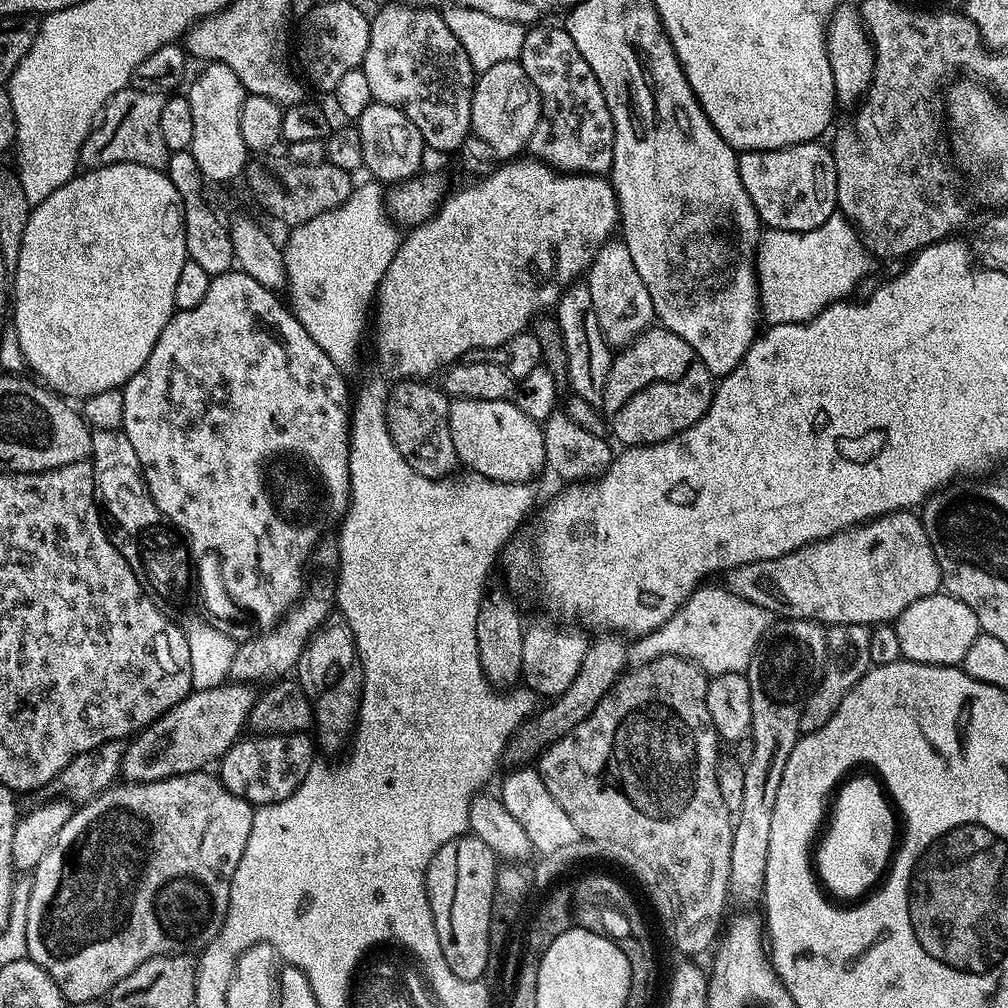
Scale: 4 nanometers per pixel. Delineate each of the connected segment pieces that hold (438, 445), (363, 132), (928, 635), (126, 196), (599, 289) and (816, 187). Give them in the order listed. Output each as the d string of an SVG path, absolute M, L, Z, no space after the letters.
M404 378L396 382L386 409L388 429L392 435L392 445L414 471L431 480L444 480L458 468L454 442L448 429L450 400L439 387L431 388L428 384L431 383L416 378Z
M373 102L358 121L360 145L364 155L363 167L369 168L371 175L381 182L408 180L421 171L423 150L422 134L402 110L389 104Z
M943 591L926 598L918 598L918 602L906 606L906 610L902 610L902 614L894 622L894 627L903 659L915 664L933 664L943 668L963 665L966 650L970 650L974 638L982 634L974 610L970 610L966 602Z
M107 164L105 168L81 171L70 182L66 182L66 186L58 186L58 190L50 194L50 198L31 209L18 253L17 268L10 280L10 311L12 310L12 324L27 367L32 367L56 391L53 393L64 398L87 398L111 388L123 389L130 377L142 370L146 358L150 358L150 350L154 350L154 342L158 342L158 336L162 334L166 322L170 322L170 318L177 311L174 290L178 287L182 266L189 260L184 233L184 205L185 202L167 171L141 164Z
M609 238L592 260L586 273L586 283L590 290L590 302L594 302L594 314L598 314L598 326L602 330L604 340L613 349L623 350L635 342L643 332L653 327L656 315L654 302L650 302L650 290L646 290L646 282L638 275L634 266L634 258L630 258L630 250L624 245L623 239Z
M823 143L791 144L789 148L775 148L772 152L740 152L740 177L756 213L769 229L778 232L805 232L825 224L837 211L836 167L831 151Z

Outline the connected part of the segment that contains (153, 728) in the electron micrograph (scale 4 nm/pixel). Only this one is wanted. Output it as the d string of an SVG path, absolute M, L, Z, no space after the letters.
M225 682L219 688L189 692L185 700L175 704L165 716L145 728L127 745L124 761L120 764L123 779L136 786L155 784L157 780L169 780L172 776L186 776L189 772L207 769L207 764L215 765L241 739L243 732L240 731L245 731L248 716L258 699L257 693L252 692L255 691L249 685L239 682Z

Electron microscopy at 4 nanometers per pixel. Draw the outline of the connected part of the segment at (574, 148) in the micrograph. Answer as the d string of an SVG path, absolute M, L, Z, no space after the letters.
M563 27L531 28L524 33L520 65L540 91L541 118L527 151L553 168L573 174L604 176L611 173L614 158L614 122L586 58L578 54L574 38Z

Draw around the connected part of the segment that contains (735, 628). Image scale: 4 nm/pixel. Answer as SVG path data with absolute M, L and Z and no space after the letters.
M701 586L661 628L628 644L628 662L632 668L638 668L663 656L680 656L692 661L709 677L727 672L747 673L750 658L769 627L770 614L762 606L738 598L723 586Z

